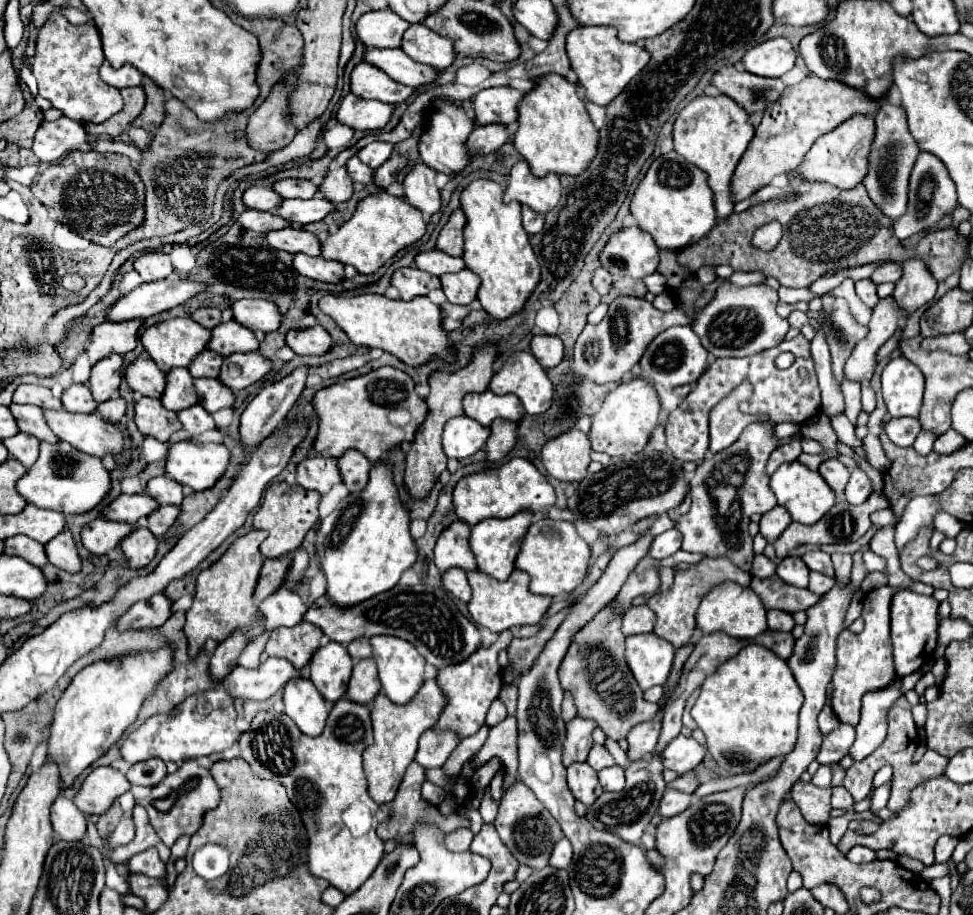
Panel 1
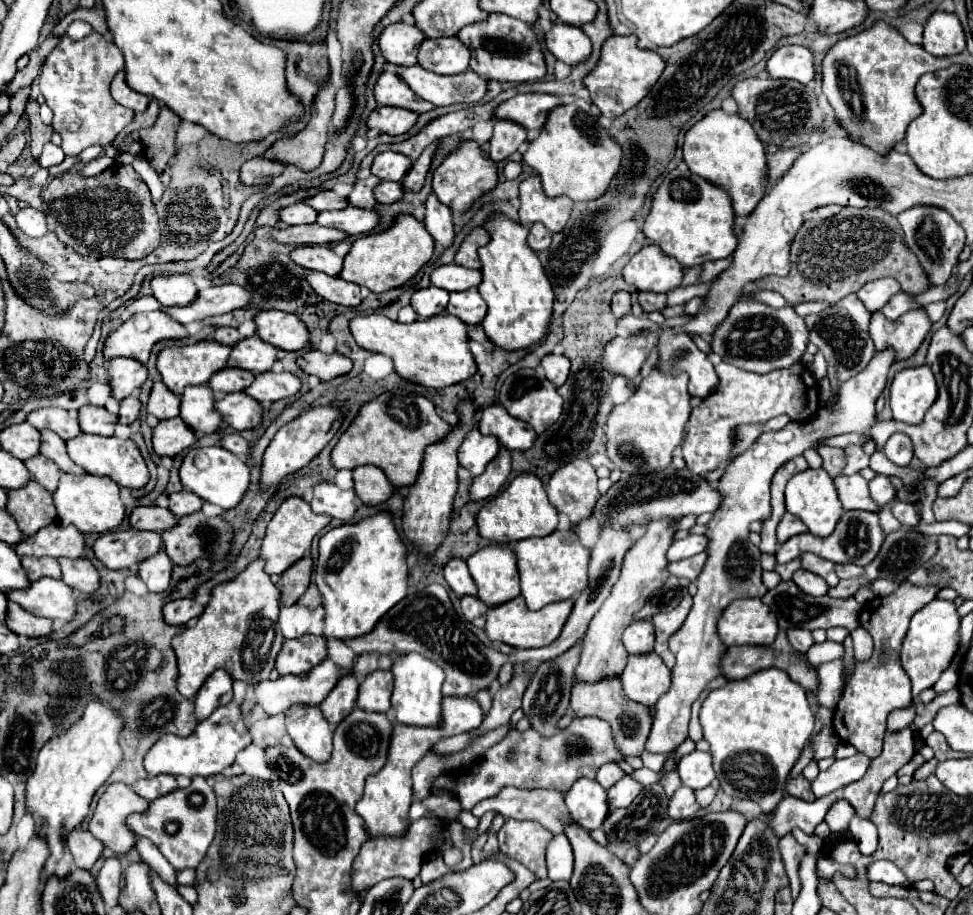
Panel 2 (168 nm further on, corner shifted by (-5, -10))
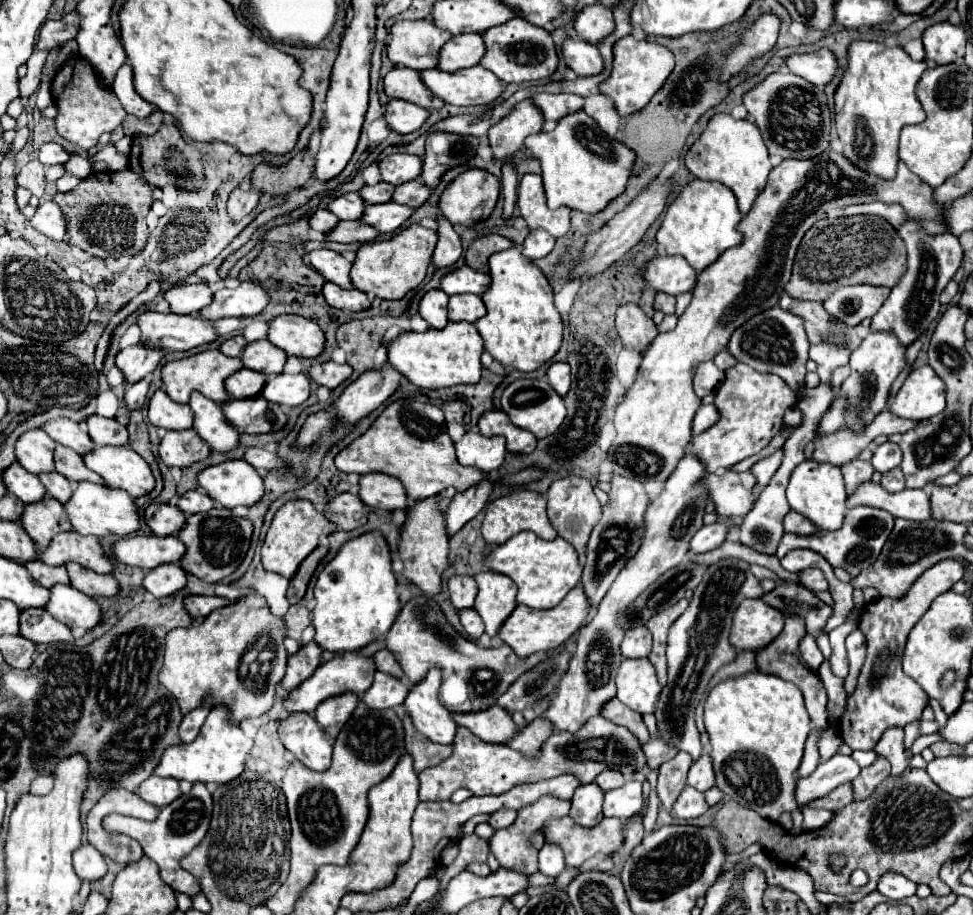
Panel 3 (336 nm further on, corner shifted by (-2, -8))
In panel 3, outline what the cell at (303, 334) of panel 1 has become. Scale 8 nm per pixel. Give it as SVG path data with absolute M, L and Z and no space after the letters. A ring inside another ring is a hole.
M327 360L327 362L321 362L321 364L315 364L311 366L309 370L309 376L321 384L321 386L327 386L329 390L337 388L343 380L347 380L351 376L353 368L349 364L335 364L333 360Z

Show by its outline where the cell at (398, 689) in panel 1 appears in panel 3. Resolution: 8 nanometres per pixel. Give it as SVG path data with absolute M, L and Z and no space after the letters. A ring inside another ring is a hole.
M431 668L423 680L409 688L409 694L403 702L405 714L411 716L413 726L437 744L451 744L455 738L457 724L445 712L445 706L439 700L441 670Z

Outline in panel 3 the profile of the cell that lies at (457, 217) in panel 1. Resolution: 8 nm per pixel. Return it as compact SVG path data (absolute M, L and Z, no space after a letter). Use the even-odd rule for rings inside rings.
M485 234L477 240L473 240L465 252L465 262L469 268L477 270L477 272L489 272L489 266L487 266L487 258L493 254L493 252L499 252L499 250L505 250L509 248L513 242L509 238L503 238L499 234Z

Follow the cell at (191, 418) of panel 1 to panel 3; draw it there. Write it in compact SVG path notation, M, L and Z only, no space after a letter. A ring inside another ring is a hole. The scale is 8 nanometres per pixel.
M249 446L245 450L245 456L243 456L245 462L249 462L253 468L261 470L261 474L265 470L285 470L285 462L281 458L277 458L275 452L267 452L263 448L255 448L255 446Z

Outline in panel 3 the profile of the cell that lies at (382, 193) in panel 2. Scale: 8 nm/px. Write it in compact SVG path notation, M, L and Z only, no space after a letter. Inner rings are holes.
M411 180L411 182L399 184L395 188L393 202L405 204L405 206L411 206L411 208L417 208L417 206L421 206L429 198L429 194L431 194L431 190L421 180Z

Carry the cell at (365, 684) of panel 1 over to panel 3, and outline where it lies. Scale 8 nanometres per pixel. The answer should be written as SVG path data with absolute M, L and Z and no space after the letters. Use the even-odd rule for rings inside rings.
M375 672L375 680L371 684L371 688L363 694L363 702L369 708L397 708L399 704L403 704L405 696L409 692L407 682L393 678L391 674L385 672Z

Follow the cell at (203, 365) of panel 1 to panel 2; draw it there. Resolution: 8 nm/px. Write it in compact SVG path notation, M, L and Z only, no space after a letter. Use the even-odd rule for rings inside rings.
M224 368L212 376L210 388L222 390L222 392L240 392L246 390L254 382L254 374L240 368Z

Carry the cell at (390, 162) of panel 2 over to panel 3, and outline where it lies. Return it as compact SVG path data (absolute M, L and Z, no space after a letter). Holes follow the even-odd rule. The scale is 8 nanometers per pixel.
M391 154L377 162L381 180L389 184L403 184L415 180L421 174L421 158L413 154Z

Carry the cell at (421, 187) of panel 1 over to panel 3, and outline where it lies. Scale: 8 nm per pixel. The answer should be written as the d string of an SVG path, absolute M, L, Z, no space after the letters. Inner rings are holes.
M437 216L437 246L435 246L435 254L433 254L433 262L435 266L443 268L443 266L451 266L457 262L457 258L461 256L463 248L461 248L461 240L455 234L453 226L449 224L449 220L445 220L445 216Z

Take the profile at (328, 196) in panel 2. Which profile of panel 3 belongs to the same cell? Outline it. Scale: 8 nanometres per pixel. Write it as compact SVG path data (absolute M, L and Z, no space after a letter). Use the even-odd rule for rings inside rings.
M347 192L343 196L333 198L327 204L327 210L333 212L341 220L359 220L363 214L363 206L365 202L357 196L357 192Z

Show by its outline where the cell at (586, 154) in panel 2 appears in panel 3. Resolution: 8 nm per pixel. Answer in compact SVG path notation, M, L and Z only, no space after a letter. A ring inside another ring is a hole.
M585 110L563 116L553 132L529 136L525 140L525 148L531 150L541 164L547 206L569 206L587 214L603 210L609 200L625 190L631 166L635 162L635 152L607 136L599 124L585 114Z

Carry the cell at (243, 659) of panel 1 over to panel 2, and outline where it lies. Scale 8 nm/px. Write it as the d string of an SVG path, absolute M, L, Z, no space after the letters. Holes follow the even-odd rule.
M235 680L233 682L233 697L226 706L220 706L208 720L200 722L196 726L196 730L192 732L192 736L188 738L180 738L174 734L164 734L158 738L158 742L150 748L150 752L144 758L144 766L146 772L150 776L158 776L158 774L172 774L172 776L212 776L212 774L220 774L224 768L234 764L234 758L240 750L244 750L252 740L250 734L242 722L242 712L240 706L244 702L244 694L246 688L242 681Z

